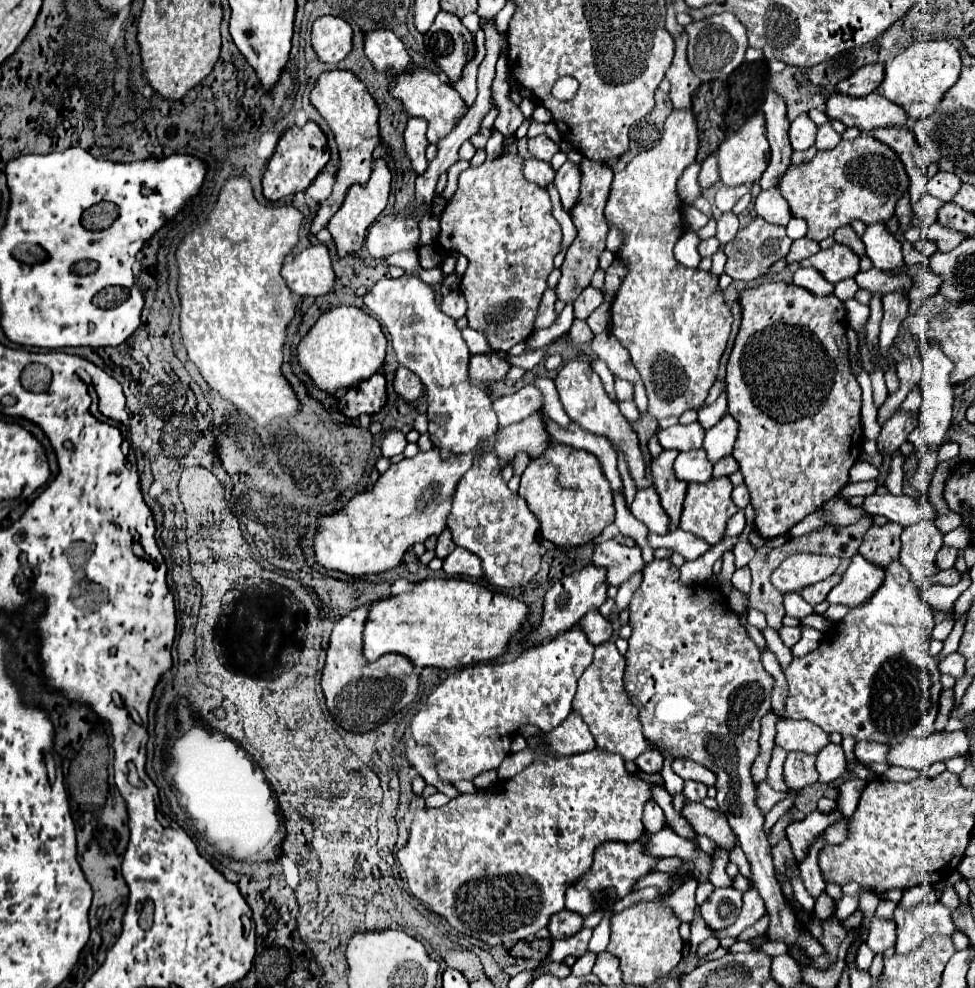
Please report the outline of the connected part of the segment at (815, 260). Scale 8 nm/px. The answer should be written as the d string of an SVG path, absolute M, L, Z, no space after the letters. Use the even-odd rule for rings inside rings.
M834 243L830 249L804 259L800 265L814 267L822 273L822 277L826 277L826 281L838 283L858 273L858 261L858 255L854 255L846 245Z

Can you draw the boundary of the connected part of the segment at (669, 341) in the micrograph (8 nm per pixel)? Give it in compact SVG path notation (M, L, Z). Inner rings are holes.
M690 107L690 109L672 109L672 113L668 115L668 119L664 121L664 133L662 133L662 137L660 137L660 143L658 143L656 147L652 147L650 151L644 151L644 153L636 155L622 171L618 171L618 173L614 175L612 189L610 189L610 197L608 197L608 205L606 205L606 221L608 221L610 225L620 227L620 229L624 231L624 243L622 243L622 247L620 247L620 251L618 251L618 257L620 257L620 261L628 267L628 275L626 275L626 279L622 281L620 289L616 291L614 301L612 301L612 309L610 309L610 313L612 313L612 333L614 333L614 337L620 341L620 345L622 345L624 349L628 349L628 353L630 353L630 357L632 357L632 363L634 363L634 367L638 369L638 373L640 373L640 377L642 377L642 381L644 381L644 387L646 387L648 413L650 413L652 417L656 417L656 419L664 419L664 417L670 417L670 415L680 417L680 415L682 415L684 411L688 411L688 409L698 411L698 409L704 407L704 401L706 401L706 397L708 397L708 391L710 391L710 387L712 387L714 381L716 381L718 363L720 363L720 357L722 357L722 353L724 353L724 349L726 349L728 335L730 335L730 327L732 327L730 309L728 309L728 305L724 303L722 293L716 291L718 279L712 277L708 271L698 271L698 269L686 269L686 267L682 267L682 265L674 259L674 253L672 253L674 243L676 243L678 237L684 233L682 201L680 201L680 197L678 197L678 193L676 193L676 183L678 183L680 175L684 173L684 169L686 169L690 163L694 163L696 151L698 151L698 127L696 127L696 117L694 117L694 113L692 113L692 107Z

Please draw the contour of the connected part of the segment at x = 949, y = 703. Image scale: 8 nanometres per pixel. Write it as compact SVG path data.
M942 689L942 693L940 693L940 707L938 707L938 713L940 715L950 715L950 711L952 711L952 707L954 707L954 691L952 689Z

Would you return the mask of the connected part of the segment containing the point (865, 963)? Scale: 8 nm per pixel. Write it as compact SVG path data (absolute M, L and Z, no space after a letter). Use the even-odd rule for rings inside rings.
M862 943L860 945L860 949L858 949L858 957L856 957L856 965L858 967L862 967L862 969L868 969L870 967L870 963L872 963L872 959L874 959L874 953Z

